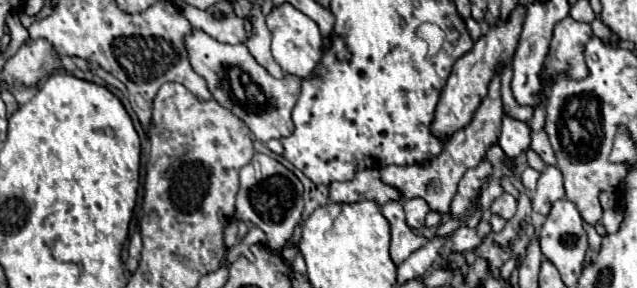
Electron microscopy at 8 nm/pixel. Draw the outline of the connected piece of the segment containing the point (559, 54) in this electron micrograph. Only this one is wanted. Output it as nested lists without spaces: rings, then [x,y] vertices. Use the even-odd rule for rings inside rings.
[[[565,17],[555,25],[555,33],[551,39],[551,49],[545,59],[541,77],[551,73],[557,77],[561,71],[567,71],[573,79],[587,77],[587,67],[583,59],[583,45],[591,39],[591,25],[579,23],[571,17]]]

